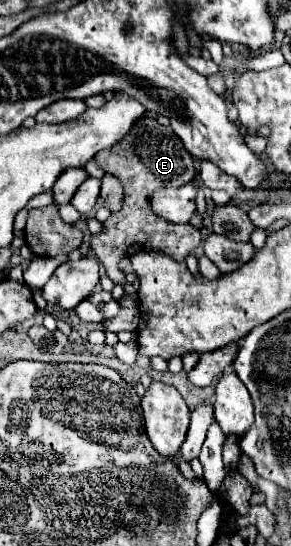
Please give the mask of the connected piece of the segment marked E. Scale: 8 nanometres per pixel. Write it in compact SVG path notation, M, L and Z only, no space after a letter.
M145 117L143 121L135 123L135 129L131 129L131 137L123 137L119 145L105 149L95 159L105 169L105 173L119 177L125 187L125 201L121 211L111 213L111 217L103 223L103 233L93 235L91 249L105 267L109 279L123 285L125 293L131 295L135 293L135 287L127 283L125 273L117 269L117 263L123 257L131 257L139 251L163 251L175 261L183 261L185 255L193 253L193 249L201 243L201 233L197 229L159 221L159 217L155 217L155 213L151 213L151 207L147 205L147 195L155 189L181 187L195 177L193 157L187 153L171 127L159 125L159 121L153 117Z

